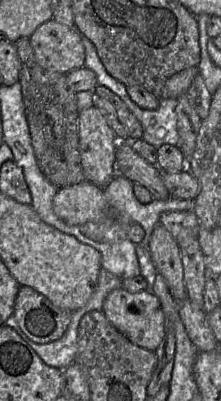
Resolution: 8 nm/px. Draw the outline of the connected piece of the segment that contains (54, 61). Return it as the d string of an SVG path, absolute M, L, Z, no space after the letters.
M50 19L29 39L38 63L48 70L67 74L85 66L82 34L75 27Z

